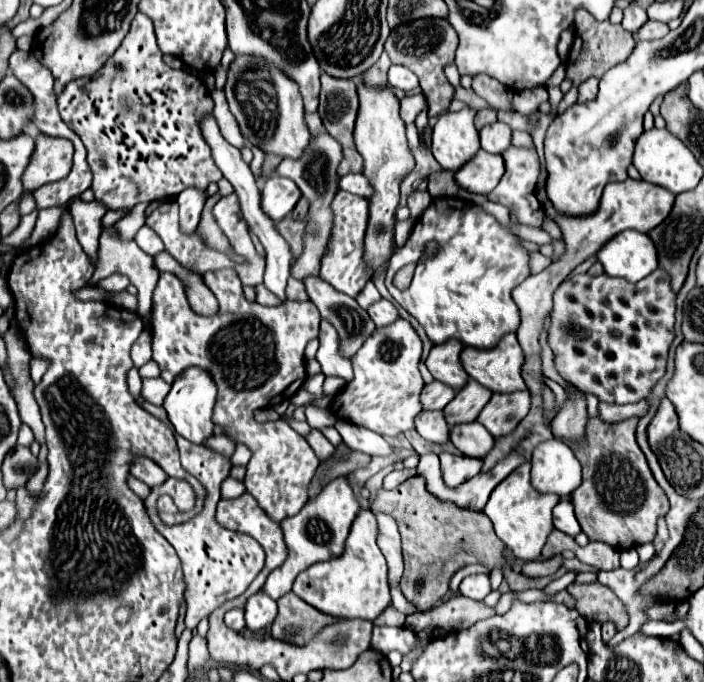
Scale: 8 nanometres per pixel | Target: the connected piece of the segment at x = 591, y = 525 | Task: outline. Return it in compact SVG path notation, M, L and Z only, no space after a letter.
M592 418L586 424L584 446L578 448L570 444L584 470L582 484L572 492L574 514L580 528L590 540L606 542L616 550L652 542L658 516L668 512L668 498L654 480L646 456L636 442L636 426L638 418L630 418L618 426L606 426L600 418Z

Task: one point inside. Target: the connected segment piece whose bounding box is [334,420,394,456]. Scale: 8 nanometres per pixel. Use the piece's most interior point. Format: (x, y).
(362, 440)

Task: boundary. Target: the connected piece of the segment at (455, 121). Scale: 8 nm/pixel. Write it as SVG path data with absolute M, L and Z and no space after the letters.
M474 108L444 112L432 128L432 154L444 170L458 172L480 150L478 130L474 128Z

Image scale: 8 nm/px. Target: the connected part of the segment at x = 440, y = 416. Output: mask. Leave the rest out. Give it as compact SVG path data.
M422 410L416 418L416 430L430 442L448 442L450 426L446 424L443 411Z

